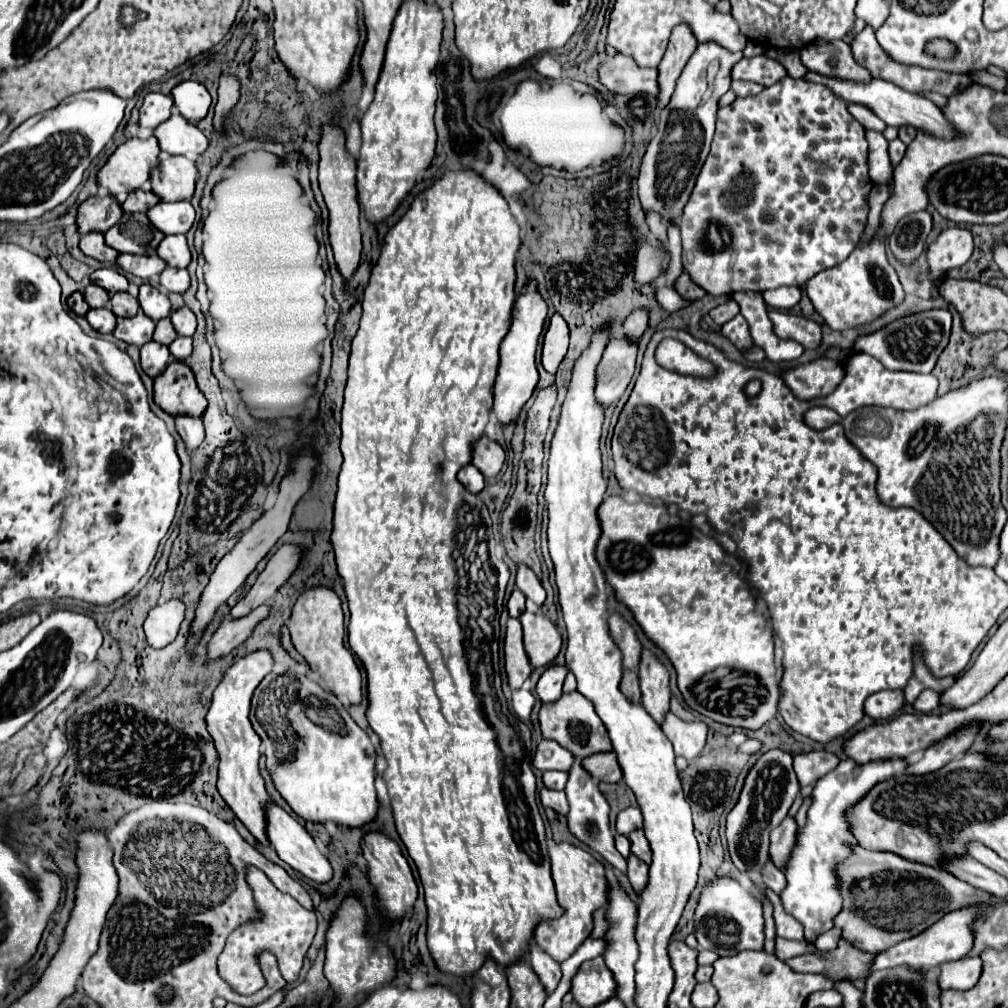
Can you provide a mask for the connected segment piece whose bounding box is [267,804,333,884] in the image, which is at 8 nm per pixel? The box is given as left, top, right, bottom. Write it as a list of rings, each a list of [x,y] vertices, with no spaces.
[[[269,804],[267,806],[267,836],[269,836],[271,846],[279,854],[279,858],[283,862],[287,862],[293,870],[299,870],[303,876],[307,876],[309,880],[313,880],[317,884],[325,884],[325,882],[329,882],[333,878],[333,868],[331,868],[329,860],[317,848],[315,840],[307,834],[307,830],[295,818],[291,818],[277,804]]]

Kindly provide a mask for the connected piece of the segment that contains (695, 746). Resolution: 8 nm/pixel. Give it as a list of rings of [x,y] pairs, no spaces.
[[[671,712],[667,714],[661,730],[665,736],[671,740],[675,754],[683,756],[687,762],[697,758],[701,750],[705,748],[705,736],[707,736],[707,726],[699,720],[695,722],[683,722]]]

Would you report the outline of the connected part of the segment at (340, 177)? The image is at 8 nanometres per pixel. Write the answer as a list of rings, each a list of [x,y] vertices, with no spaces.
[[[325,126],[321,136],[321,162],[319,162],[319,186],[329,208],[329,242],[335,254],[339,272],[349,278],[361,258],[361,232],[359,232],[359,200],[355,188],[355,158],[345,150],[345,134],[337,126]]]

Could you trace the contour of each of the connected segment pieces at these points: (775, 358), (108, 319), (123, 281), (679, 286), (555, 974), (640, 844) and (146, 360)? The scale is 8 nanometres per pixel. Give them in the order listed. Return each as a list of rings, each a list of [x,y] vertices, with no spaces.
[[[779,340],[777,346],[761,346],[763,348],[766,357],[771,362],[789,362],[789,360],[797,360],[805,348],[795,342],[795,340]]]
[[[95,308],[95,310],[89,310],[85,318],[87,318],[89,324],[91,324],[97,332],[101,332],[101,334],[113,332],[115,322],[117,322],[115,314],[113,314],[109,308]]]
[[[99,268],[99,270],[95,270],[95,272],[91,274],[91,280],[93,280],[97,286],[105,288],[109,294],[123,292],[123,290],[127,290],[127,286],[129,286],[127,278],[125,278],[123,274],[119,274],[117,270],[113,270],[113,268]]]
[[[683,272],[677,282],[675,282],[675,290],[683,296],[683,298],[689,298],[689,300],[699,300],[703,298],[707,292],[703,292],[703,288],[697,288],[697,284],[693,280],[689,280],[687,272]]]
[[[531,942],[529,964],[531,964],[531,968],[535,970],[535,974],[539,976],[541,984],[545,986],[545,990],[547,990],[549,994],[555,992],[555,988],[557,988],[557,984],[559,984],[559,980],[561,980],[561,968],[559,968],[559,964],[557,964],[553,958],[549,958],[543,950],[539,950],[535,942]]]
[[[643,830],[631,832],[629,840],[631,840],[631,852],[639,856],[639,860],[643,860],[645,864],[651,864],[651,848],[647,844],[647,838],[643,836]]]
[[[153,340],[141,346],[141,368],[151,378],[161,374],[169,362],[171,362],[171,352],[167,346]]]

